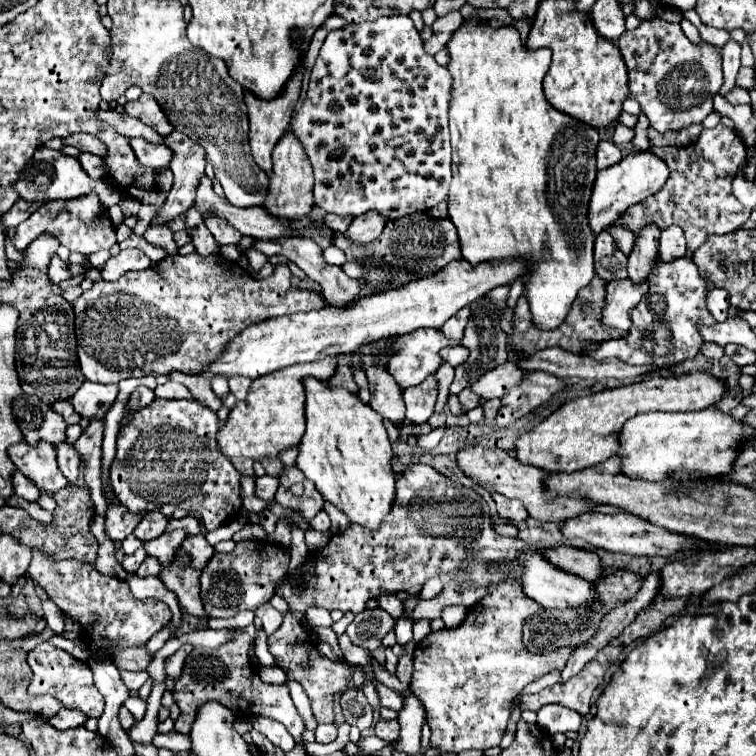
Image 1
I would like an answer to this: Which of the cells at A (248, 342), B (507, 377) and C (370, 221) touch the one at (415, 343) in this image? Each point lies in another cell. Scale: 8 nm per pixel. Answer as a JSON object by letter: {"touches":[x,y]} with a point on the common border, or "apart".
{"A":{"touches":[419,328]},"B":"apart","C":"apart"}

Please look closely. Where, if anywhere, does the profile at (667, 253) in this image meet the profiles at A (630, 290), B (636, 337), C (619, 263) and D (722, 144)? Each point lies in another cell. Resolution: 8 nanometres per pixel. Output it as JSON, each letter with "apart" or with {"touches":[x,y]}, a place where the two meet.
{"A":"apart","B":{"touches":[670,260]},"C":"apart","D":{"touches":[682,230]}}

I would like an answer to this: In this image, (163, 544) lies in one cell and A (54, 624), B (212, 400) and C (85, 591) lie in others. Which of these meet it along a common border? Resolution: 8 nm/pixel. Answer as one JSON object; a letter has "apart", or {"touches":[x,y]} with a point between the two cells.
{"A":"apart","B":"apart","C":"apart"}

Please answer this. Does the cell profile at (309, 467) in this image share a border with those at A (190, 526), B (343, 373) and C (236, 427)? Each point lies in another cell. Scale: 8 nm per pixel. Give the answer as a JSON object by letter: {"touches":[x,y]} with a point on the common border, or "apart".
{"A":"apart","B":{"touches":[344,388]},"C":{"touches":[304,402]}}

